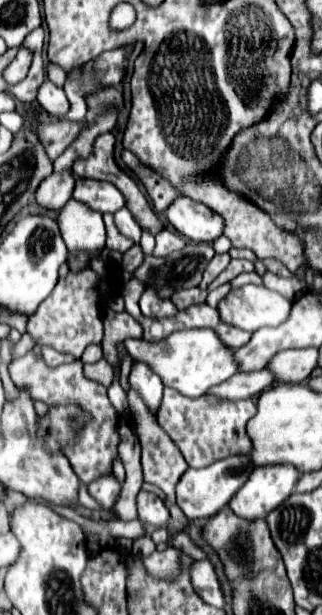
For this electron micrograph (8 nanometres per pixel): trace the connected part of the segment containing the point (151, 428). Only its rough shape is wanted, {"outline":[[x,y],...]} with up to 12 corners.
{"outline":[[138,392],[128,404],[142,446],[144,482],[166,494],[168,532],[186,516],[174,486],[188,468],[180,450],[158,426]]}

